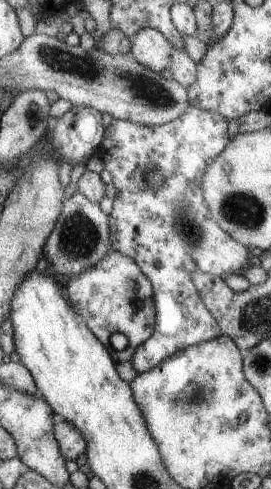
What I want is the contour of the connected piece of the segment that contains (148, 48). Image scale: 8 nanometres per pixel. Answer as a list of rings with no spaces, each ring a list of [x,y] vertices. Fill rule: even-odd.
[[[140,29],[130,41],[130,56],[133,59],[159,74],[164,69],[171,69],[175,47],[160,30]]]

